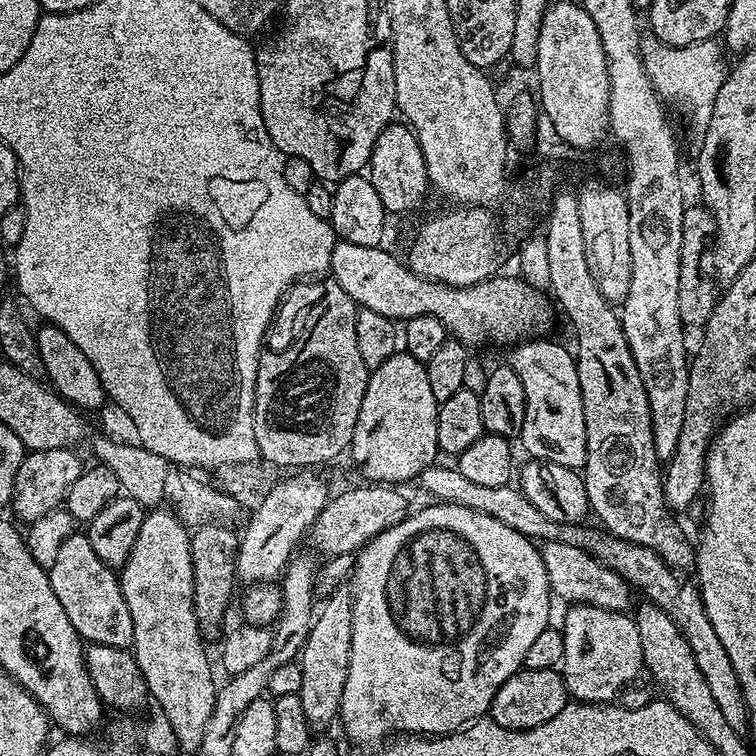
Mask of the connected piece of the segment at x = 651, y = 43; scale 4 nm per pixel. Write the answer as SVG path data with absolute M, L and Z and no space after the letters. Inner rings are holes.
M648 38L643 41L642 55L644 69L652 79L656 93L667 105L680 110L689 138L693 140L693 145L699 146L704 140L706 126L710 126L710 114L714 114L714 98L718 98L718 90L722 90L722 82L730 71L729 61L724 61L726 52L721 41L713 38L694 42L690 46L670 46L658 39Z

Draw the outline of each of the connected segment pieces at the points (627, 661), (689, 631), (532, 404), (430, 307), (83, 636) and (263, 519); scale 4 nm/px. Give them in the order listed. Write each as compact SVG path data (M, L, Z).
M573 604L567 610L562 623L566 642L562 675L569 697L581 704L602 705L615 701L644 668L642 638L638 638L635 619L589 604Z
M437 462L431 468L422 470L418 477L421 484L429 492L433 501L441 504L457 504L470 510L478 510L498 518L498 522L506 522L510 530L518 530L518 534L527 536L536 542L553 540L566 542L566 546L578 546L586 550L602 566L614 570L623 580L627 580L637 593L640 592L645 601L656 604L678 626L678 630L686 638L690 650L694 650L694 660L698 662L698 670L702 670L702 678L706 678L706 687L714 702L718 702L718 710L722 710L726 718L726 726L741 734L748 730L748 707L744 701L744 691L738 682L738 674L734 670L734 662L730 662L730 654L726 654L726 646L722 646L722 638L718 638L714 626L710 626L710 618L706 618L706 606L700 597L700 589L691 579L683 580L677 569L671 568L654 550L646 546L638 546L629 540L620 540L599 527L588 528L584 524L563 524L554 522L554 518L546 518L538 506L526 498L519 487L511 483L502 486L478 486L478 482L470 482L460 472L459 467L443 468L443 463Z
M533 338L517 343L511 349L510 365L522 382L525 391L525 417L518 435L518 441L533 460L549 460L558 462L558 466L566 466L577 470L583 469L586 462L586 414L582 410L582 390L578 386L578 370L574 366L556 368L556 351L560 344L556 340L544 340L539 344Z
M340 240L334 246L332 255L331 279L342 286L346 294L350 294L357 306L374 310L374 314L382 314L394 322L433 316L442 322L449 337L469 346L484 344L487 340L507 346L515 345L531 333L528 332L531 328L538 327L544 316L544 300L540 297L543 295L523 278L497 274L491 280L455 288L414 274L414 270L401 257L399 260L391 256L386 249L384 246L354 246Z
M87 535L66 538L58 550L58 558L54 558L54 566L47 569L47 573L58 602L62 602L62 610L66 610L66 618L70 618L70 626L74 626L81 640L119 648L131 645L134 622L130 622L130 610L126 598L122 598L120 577L94 554L94 546L90 546Z
M308 470L299 474L288 474L285 480L274 485L264 496L264 501L252 512L244 532L240 536L240 547L236 549L236 575L245 585L267 585L281 575L289 560L297 551L300 538L309 533L312 523L330 499L330 491Z

